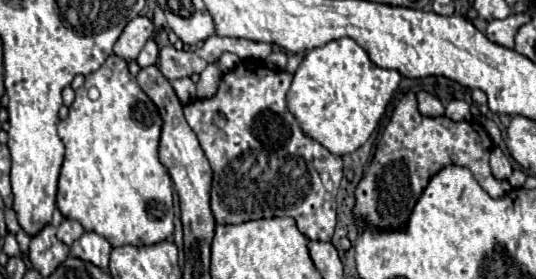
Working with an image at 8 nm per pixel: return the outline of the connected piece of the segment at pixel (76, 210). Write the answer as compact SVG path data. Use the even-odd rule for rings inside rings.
M114 54L108 56L96 72L86 76L84 86L76 90L68 118L60 120L58 124L58 136L66 146L56 200L62 216L78 220L86 232L104 236L112 246L152 246L156 242L168 240L174 232L172 178L158 160L160 132L162 118L156 104L140 90L136 78L128 72L128 64ZM92 86L100 92L96 100L88 98L88 90Z

